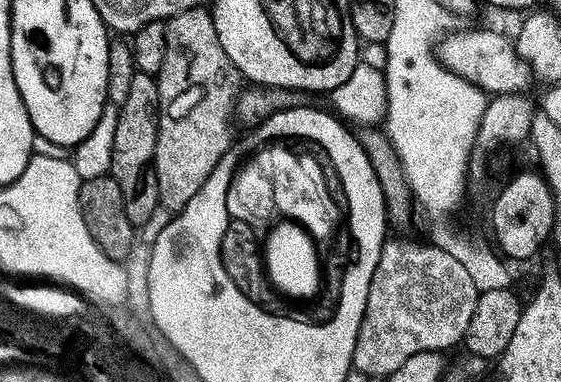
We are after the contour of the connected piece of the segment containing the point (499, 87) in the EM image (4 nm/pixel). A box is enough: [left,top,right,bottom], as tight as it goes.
[436,30,532,97]

